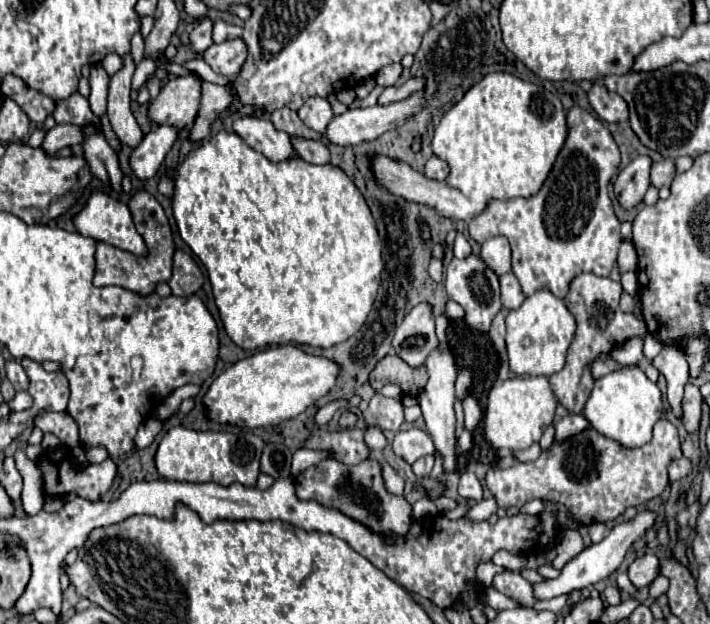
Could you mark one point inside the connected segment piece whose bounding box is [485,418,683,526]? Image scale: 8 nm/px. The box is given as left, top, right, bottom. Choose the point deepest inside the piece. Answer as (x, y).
(596, 478)

